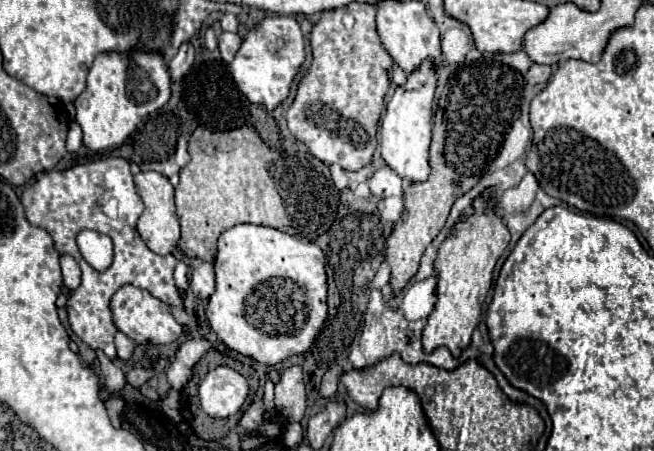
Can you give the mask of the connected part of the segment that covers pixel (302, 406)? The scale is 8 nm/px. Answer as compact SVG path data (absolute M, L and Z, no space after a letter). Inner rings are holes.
M294 365L285 370L274 386L276 411L287 418L287 423L300 422L306 411L303 370ZM303 394L303 401L300 395Z

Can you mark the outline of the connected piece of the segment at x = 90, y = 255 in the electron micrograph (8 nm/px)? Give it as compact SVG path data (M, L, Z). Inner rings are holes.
M83 229L77 235L77 247L83 255L83 259L97 271L105 271L111 265L111 253L113 253L113 243L107 235Z

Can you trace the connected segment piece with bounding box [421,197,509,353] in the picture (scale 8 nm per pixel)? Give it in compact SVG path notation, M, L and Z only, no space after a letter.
M485 197L475 199L475 215L455 225L453 233L441 243L435 259L437 303L433 313L427 317L427 325L423 327L421 343L425 353L431 353L439 347L447 347L449 351L469 347L471 333L479 323L481 305L493 283L493 269L507 245L507 227L501 223L499 217L493 215Z

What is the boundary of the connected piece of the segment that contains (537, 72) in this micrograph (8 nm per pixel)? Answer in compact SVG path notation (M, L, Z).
M533 63L533 65L531 65L531 69L529 69L527 73L525 73L525 81L527 81L529 85L537 85L537 83L547 83L549 75L551 75L551 67Z

